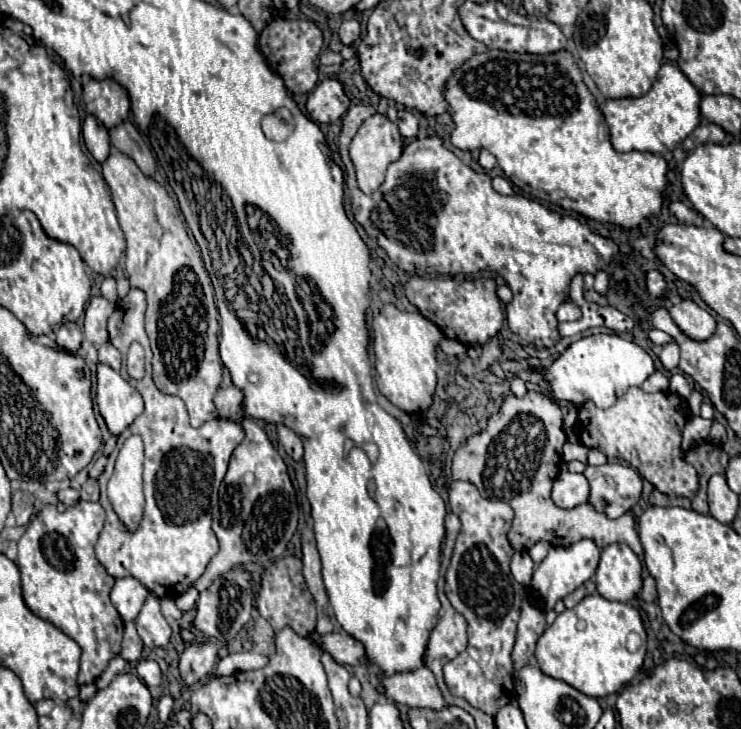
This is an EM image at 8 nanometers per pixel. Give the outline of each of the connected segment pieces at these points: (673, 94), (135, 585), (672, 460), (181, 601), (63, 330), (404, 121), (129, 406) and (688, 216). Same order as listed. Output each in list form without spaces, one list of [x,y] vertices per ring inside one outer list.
[[[663,63],[657,81],[649,93],[641,97],[625,99],[603,99],[599,109],[611,133],[611,145],[615,151],[647,151],[647,153],[667,153],[673,151],[697,125],[699,125],[699,97],[701,93],[691,85],[683,71],[673,63]]]
[[[133,577],[117,579],[111,589],[111,601],[117,607],[117,611],[125,623],[135,621],[147,595],[149,595],[149,591]]]
[[[629,387],[609,409],[599,409],[593,401],[581,405],[575,429],[585,447],[601,449],[609,461],[627,461],[657,491],[665,495],[693,497],[699,481],[695,469],[681,459],[681,431],[687,417],[679,409],[685,409],[685,401],[677,395],[643,393],[639,387]]]
[[[191,587],[189,591],[185,591],[183,595],[179,595],[177,599],[175,599],[175,605],[179,607],[179,611],[191,611],[193,607],[195,607],[195,603],[197,603],[197,597],[199,597],[199,591],[195,589],[195,587]]]
[[[63,323],[57,331],[55,331],[55,341],[59,345],[59,349],[65,349],[69,353],[77,353],[77,349],[83,343],[83,333],[77,327],[77,323]]]
[[[399,111],[399,123],[397,123],[397,127],[399,127],[399,131],[401,131],[401,135],[405,137],[405,139],[415,139],[417,137],[417,119],[415,119],[415,115],[413,113],[409,113],[409,111]]]
[[[97,363],[95,401],[113,435],[123,433],[143,413],[143,397],[109,365]]]
[[[671,201],[671,203],[669,203],[669,211],[671,211],[681,223],[703,225],[703,217],[701,217],[699,213],[695,213],[693,209],[689,209],[687,205],[683,205],[681,201]]]

